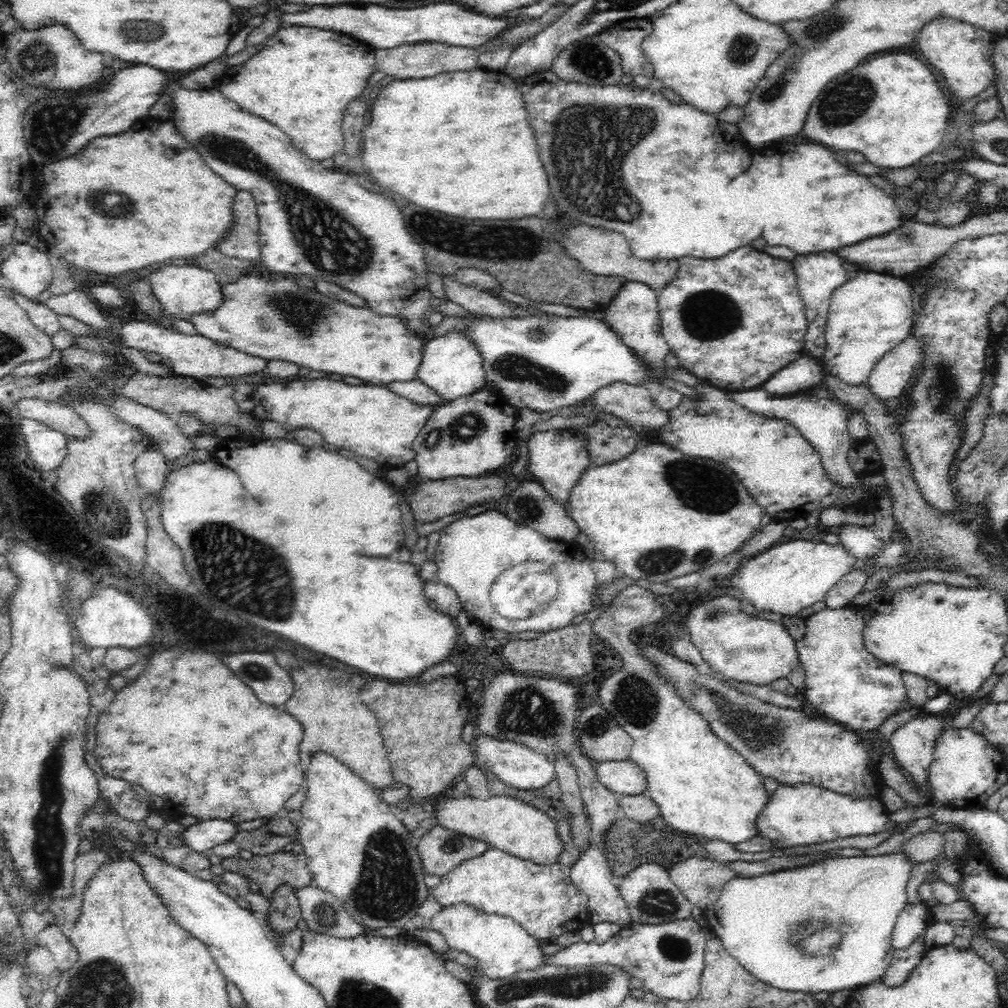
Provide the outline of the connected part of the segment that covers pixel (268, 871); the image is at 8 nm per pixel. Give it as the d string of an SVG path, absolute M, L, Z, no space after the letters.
M289 848L272 854L256 854L252 859L236 858L238 874L246 877L263 898L270 899L274 890L282 884L300 889L313 884L304 852L293 854Z

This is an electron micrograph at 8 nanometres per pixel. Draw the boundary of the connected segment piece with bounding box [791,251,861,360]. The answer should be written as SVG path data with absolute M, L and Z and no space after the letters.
M834 251L826 252L826 254L796 255L791 262L797 274L798 290L800 296L803 298L803 305L805 306L807 316L807 330L801 354L812 359L820 360L820 357L825 351L823 332L831 294L834 292L834 289L842 286L842 284L848 282L851 278L856 278L861 267L854 263L846 262L837 253L834 254Z

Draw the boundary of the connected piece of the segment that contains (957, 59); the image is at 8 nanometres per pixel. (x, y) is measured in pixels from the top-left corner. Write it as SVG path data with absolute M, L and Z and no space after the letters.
M938 16L919 30L916 44L928 64L939 75L947 92L956 98L972 98L986 90L995 78L992 53L998 40L994 35L967 22L949 16Z

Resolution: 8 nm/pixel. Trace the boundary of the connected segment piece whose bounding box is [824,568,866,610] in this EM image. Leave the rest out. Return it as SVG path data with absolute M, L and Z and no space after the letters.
M860 568L845 574L826 594L824 600L826 608L838 610L852 604L852 600L863 592L864 578L866 575L860 571Z

